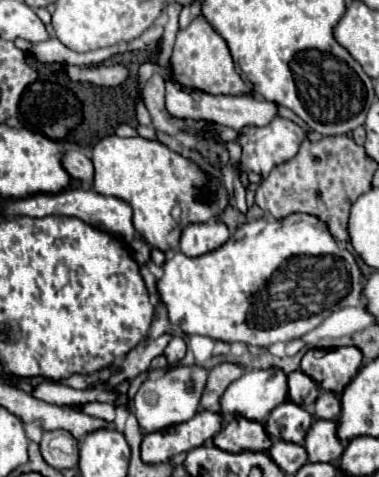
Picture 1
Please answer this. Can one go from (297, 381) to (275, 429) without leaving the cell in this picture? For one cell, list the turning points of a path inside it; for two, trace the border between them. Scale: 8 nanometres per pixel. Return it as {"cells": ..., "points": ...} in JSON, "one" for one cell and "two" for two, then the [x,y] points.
{"cells":"two","points":[[288,399],[292,400],[292,402],[297,402],[298,404],[300,404],[300,406],[305,406],[307,409],[312,410]]}

